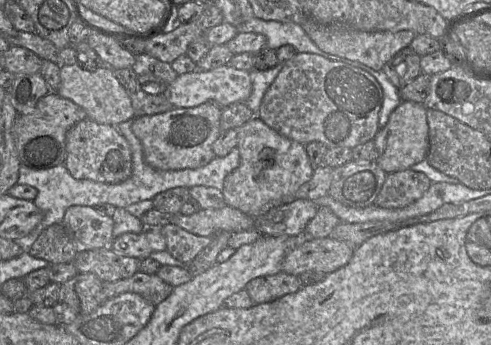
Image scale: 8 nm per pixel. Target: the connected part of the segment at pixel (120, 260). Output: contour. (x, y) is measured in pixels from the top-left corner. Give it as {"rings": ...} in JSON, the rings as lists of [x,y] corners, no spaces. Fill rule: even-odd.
{"rings":[[[110,247],[79,251],[73,261],[78,273],[93,273],[102,282],[129,278],[139,271],[138,258],[116,253]]]}

